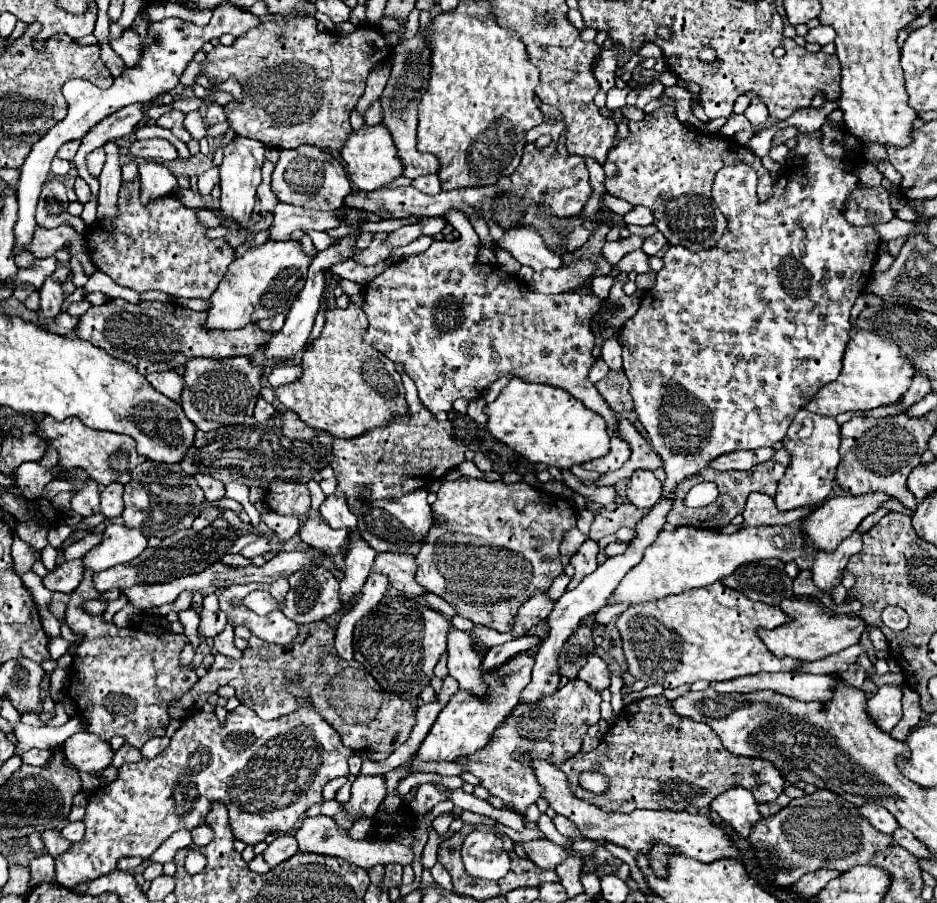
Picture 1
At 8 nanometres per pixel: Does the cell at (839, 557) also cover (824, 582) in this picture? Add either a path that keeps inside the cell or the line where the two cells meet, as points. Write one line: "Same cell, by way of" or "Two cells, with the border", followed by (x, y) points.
Same cell, by way of (830, 569)

